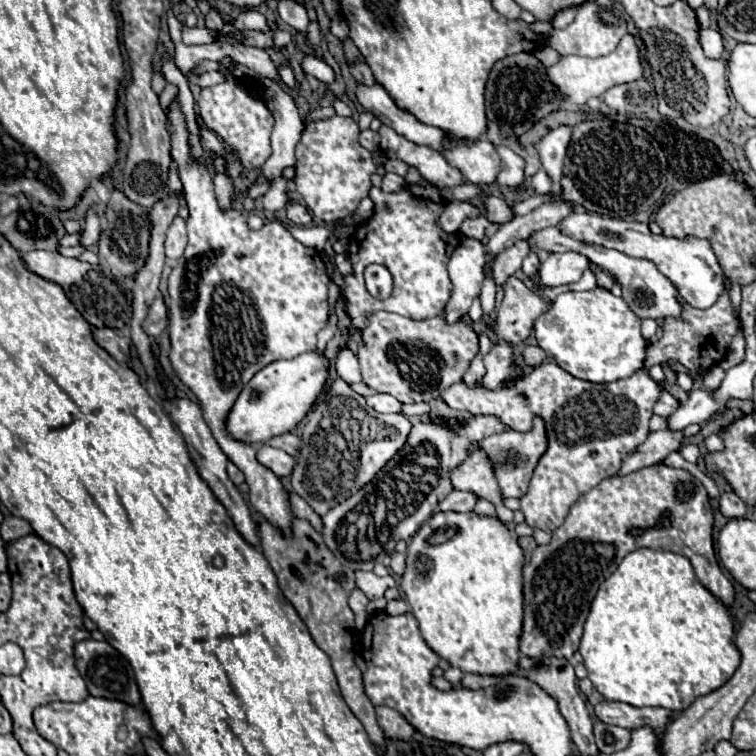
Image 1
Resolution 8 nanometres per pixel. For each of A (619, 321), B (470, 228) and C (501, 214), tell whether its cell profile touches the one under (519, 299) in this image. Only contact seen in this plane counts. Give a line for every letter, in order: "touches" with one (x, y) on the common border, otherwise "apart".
A: touches (540, 315)
B: apart
C: apart

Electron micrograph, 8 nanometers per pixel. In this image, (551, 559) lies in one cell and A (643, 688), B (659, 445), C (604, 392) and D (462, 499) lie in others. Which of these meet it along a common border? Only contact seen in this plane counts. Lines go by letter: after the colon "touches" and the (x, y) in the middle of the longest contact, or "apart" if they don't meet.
A: touches (651, 549)
B: touches (640, 468)
C: touches (580, 496)
D: apart

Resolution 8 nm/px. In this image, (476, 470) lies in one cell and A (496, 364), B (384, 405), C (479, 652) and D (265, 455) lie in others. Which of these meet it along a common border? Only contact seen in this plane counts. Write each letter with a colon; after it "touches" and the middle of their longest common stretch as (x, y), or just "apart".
A: apart
B: apart
C: touches (502, 520)
D: apart

